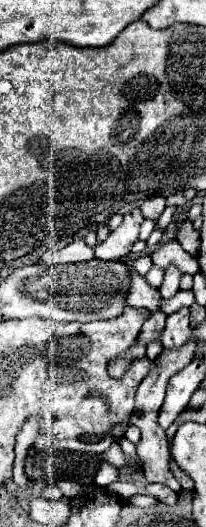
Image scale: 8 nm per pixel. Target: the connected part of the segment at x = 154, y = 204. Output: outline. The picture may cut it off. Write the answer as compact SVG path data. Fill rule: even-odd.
M154 196L154 198L148 198L144 204L142 204L142 214L150 220L158 220L160 214L164 212L166 208L166 198L162 196Z

